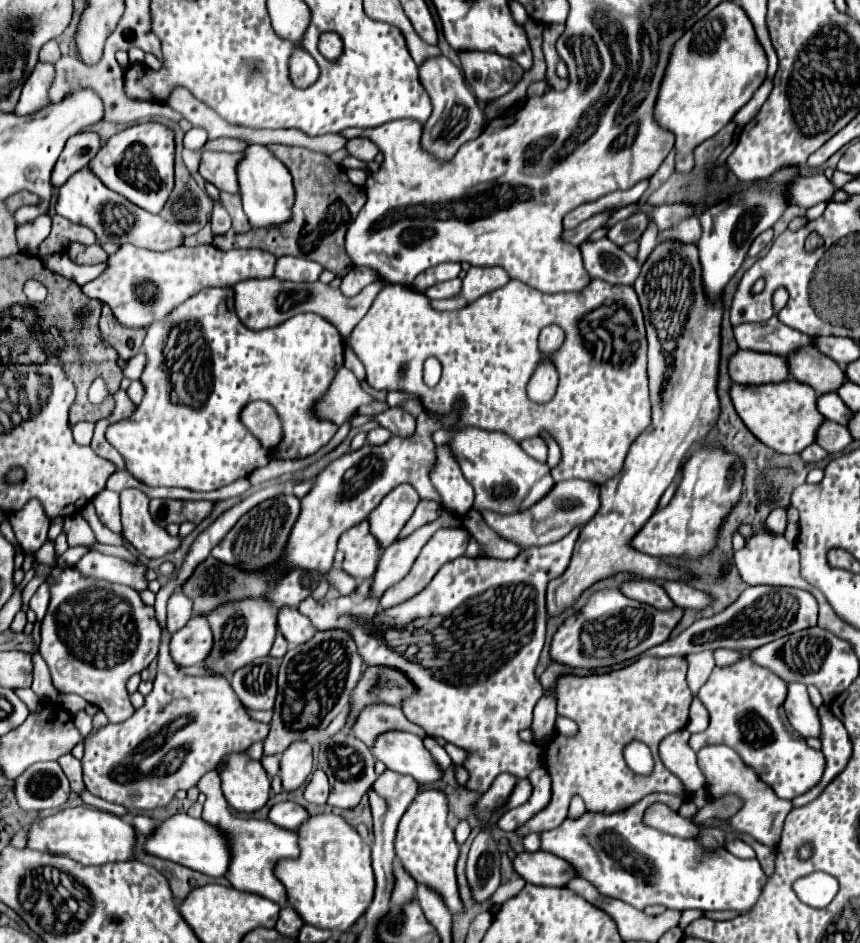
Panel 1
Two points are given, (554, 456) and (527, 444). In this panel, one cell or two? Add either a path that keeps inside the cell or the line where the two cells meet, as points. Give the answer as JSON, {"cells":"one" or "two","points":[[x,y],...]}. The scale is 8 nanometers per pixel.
{"cells":"two","points":[[539,436],[542,439],[544,439],[546,445],[548,446],[547,462]]}

